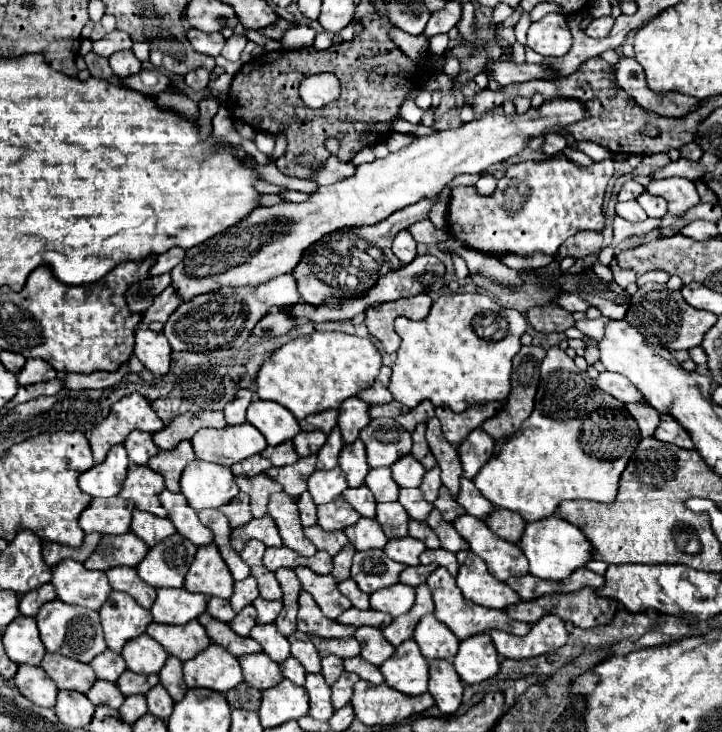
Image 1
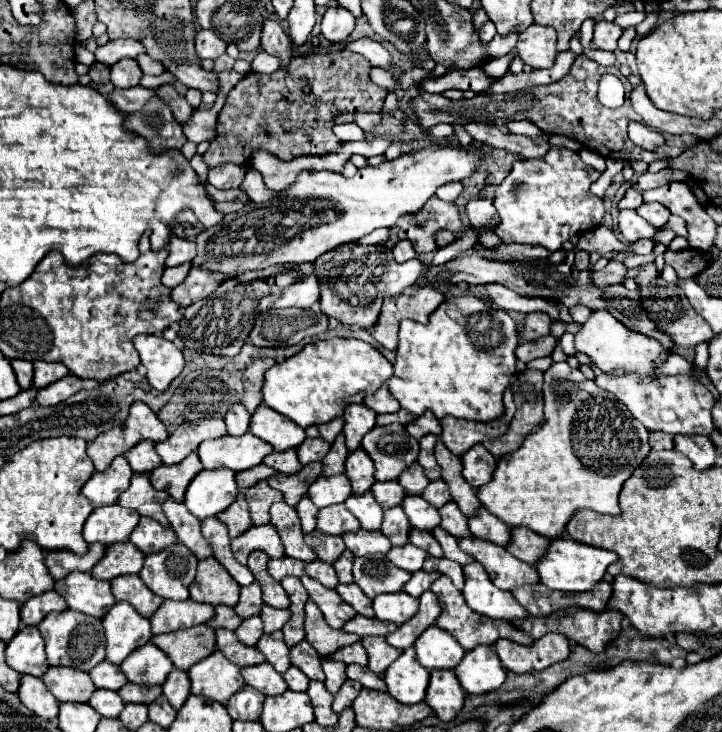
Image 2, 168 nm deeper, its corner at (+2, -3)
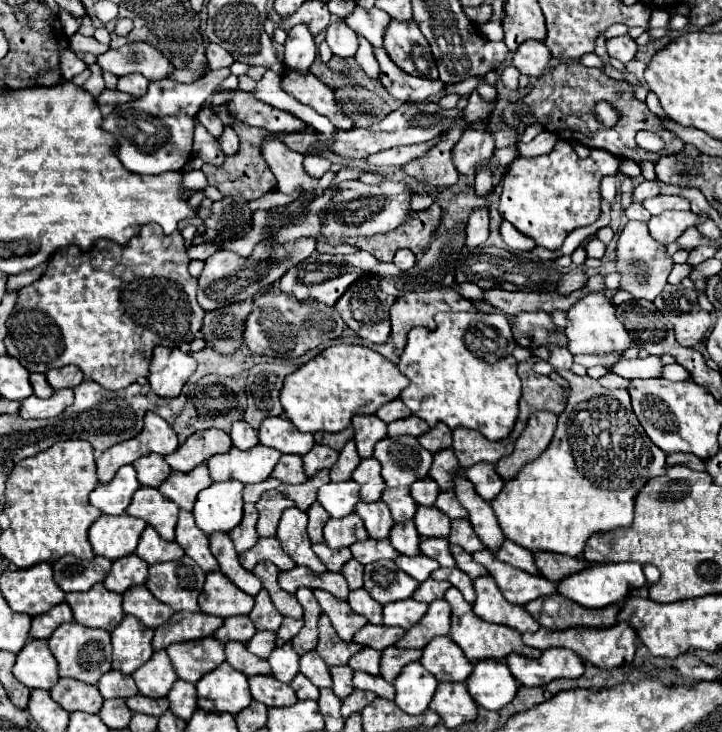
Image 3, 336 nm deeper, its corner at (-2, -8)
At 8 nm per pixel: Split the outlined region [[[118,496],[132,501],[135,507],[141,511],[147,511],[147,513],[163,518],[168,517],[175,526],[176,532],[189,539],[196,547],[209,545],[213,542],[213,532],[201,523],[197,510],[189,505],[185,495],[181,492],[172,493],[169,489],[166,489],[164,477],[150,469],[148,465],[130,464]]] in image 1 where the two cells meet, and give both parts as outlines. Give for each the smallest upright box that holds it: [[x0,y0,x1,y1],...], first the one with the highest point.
[[119,464,168,517],[159,488,213,547]]

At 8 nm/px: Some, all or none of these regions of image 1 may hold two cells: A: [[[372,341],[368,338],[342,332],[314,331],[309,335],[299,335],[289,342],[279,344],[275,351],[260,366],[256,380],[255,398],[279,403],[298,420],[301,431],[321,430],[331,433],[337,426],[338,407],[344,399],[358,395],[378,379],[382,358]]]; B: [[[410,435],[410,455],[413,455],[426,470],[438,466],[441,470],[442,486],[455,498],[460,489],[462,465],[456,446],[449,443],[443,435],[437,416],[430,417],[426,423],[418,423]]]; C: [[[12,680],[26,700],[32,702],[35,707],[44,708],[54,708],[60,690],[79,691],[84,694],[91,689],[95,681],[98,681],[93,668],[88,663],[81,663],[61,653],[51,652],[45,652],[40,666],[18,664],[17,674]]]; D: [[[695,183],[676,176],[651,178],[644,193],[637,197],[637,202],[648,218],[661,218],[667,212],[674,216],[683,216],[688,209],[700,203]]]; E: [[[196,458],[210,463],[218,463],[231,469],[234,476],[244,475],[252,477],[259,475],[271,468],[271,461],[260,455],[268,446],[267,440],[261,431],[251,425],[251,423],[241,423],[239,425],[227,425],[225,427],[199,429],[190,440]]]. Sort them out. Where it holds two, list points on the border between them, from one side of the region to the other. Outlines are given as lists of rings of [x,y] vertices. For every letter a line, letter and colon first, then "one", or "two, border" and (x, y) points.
A: two, border (337, 410), (327, 408), (307, 415), (298, 421)
B: two, border (426, 423), (425, 439), (428, 449), (436, 460), (436, 465)
C: two, border (40, 665), (50, 678), (59, 690)
D: two, border (645, 190), (660, 196), (666, 202), (666, 209), (668, 211)
E: two, border (259, 454), (247, 456), (230, 468)

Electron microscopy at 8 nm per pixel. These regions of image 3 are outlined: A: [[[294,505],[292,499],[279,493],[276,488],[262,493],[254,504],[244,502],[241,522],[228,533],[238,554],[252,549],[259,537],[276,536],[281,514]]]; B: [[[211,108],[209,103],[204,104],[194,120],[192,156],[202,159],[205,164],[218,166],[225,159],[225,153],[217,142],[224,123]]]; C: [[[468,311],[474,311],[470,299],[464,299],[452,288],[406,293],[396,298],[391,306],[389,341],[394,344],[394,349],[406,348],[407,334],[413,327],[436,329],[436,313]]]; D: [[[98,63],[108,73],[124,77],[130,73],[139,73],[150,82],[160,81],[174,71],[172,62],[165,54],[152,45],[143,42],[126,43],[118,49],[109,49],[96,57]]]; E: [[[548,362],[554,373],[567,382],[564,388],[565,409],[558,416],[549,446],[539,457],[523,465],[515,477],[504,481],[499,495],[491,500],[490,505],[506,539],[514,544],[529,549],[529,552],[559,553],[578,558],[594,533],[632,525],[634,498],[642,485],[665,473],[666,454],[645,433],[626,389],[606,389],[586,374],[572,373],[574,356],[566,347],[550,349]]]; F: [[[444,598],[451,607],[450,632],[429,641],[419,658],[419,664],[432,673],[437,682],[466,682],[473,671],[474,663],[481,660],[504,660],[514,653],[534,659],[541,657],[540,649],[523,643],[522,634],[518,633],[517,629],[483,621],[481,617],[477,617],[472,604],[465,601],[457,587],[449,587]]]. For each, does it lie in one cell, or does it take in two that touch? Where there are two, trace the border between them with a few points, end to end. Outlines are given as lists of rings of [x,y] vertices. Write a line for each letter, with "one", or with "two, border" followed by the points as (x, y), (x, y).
A: two, border (254, 504), (257, 512), (255, 530), (259, 536)
B: two, border (196, 117), (206, 128), (216, 138)
C: one
D: one
E: one
F: two, border (448, 635), (461, 650), (473, 664)

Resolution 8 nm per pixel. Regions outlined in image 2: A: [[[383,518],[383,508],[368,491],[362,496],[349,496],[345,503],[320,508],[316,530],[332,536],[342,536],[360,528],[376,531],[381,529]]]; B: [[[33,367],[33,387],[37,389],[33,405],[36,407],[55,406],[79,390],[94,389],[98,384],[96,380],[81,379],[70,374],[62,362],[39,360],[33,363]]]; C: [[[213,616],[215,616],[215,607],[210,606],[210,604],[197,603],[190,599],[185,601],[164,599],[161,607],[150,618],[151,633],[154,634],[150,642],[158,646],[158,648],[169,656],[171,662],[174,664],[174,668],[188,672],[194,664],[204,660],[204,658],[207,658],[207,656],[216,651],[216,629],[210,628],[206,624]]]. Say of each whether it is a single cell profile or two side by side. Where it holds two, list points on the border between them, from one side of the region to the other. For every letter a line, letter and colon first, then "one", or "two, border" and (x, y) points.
A: two, border (344, 503), (356, 517), (360, 527)
B: two, border (69, 374), (53, 381), (37, 389)
C: two, border (205, 623), (198, 623), (180, 630), (166, 631), (154, 635)

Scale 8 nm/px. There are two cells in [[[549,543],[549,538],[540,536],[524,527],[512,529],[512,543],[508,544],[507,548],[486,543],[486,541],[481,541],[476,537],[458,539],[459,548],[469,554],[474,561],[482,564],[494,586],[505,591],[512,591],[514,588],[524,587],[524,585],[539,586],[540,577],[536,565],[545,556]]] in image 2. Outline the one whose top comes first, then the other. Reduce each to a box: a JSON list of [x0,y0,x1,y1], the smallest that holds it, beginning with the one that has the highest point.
[[507,527,549,566],[458,537,540,591]]

